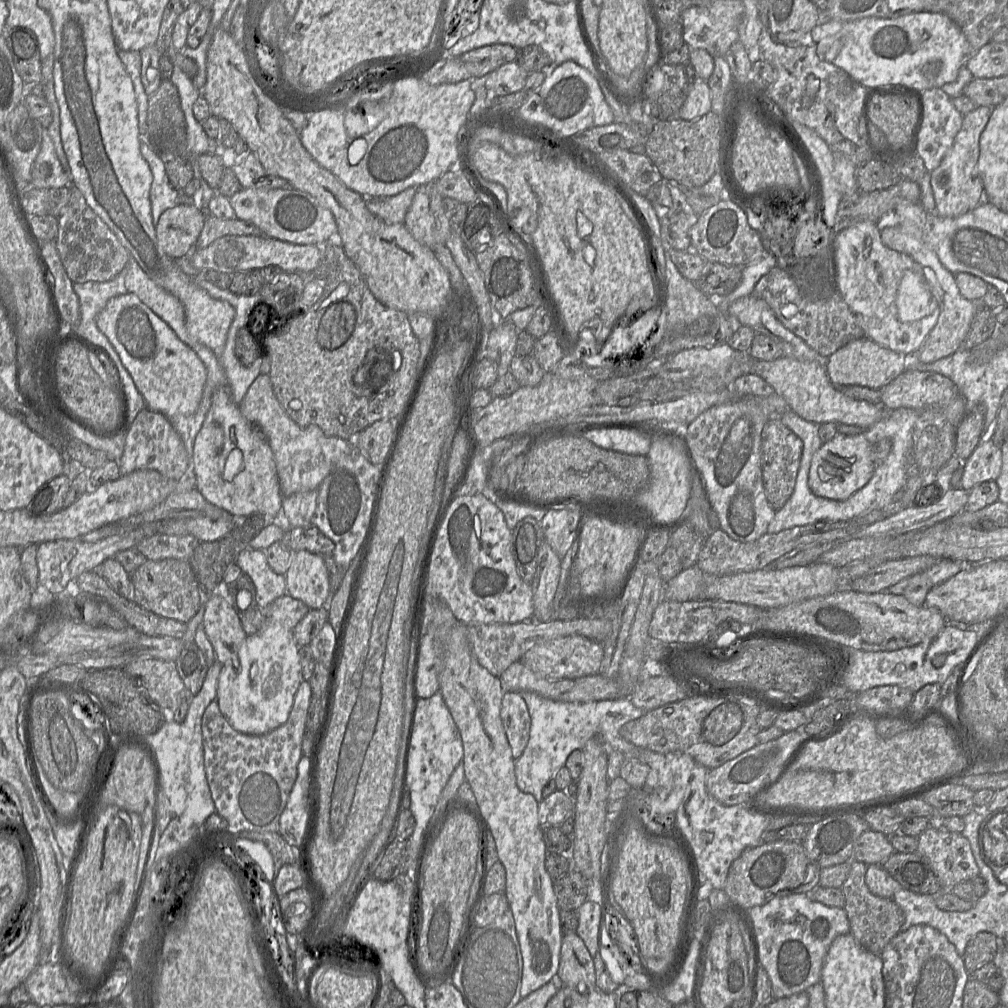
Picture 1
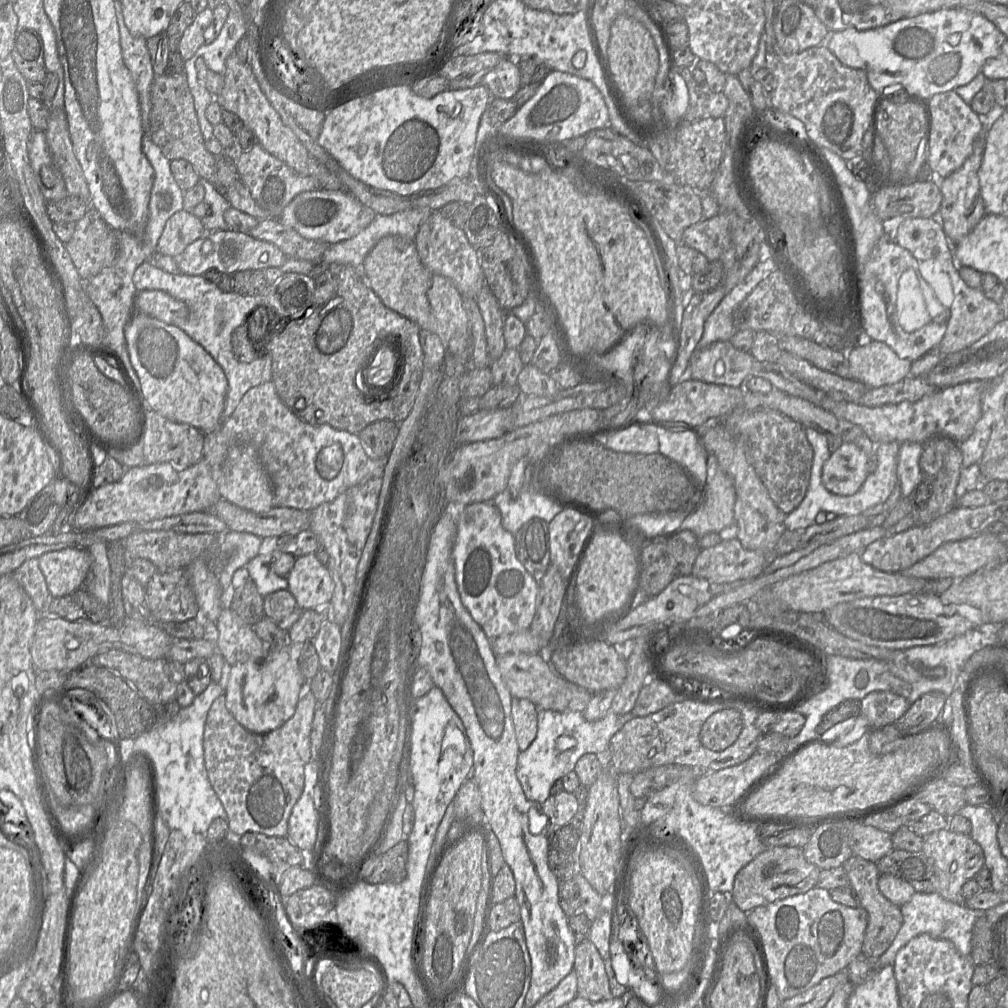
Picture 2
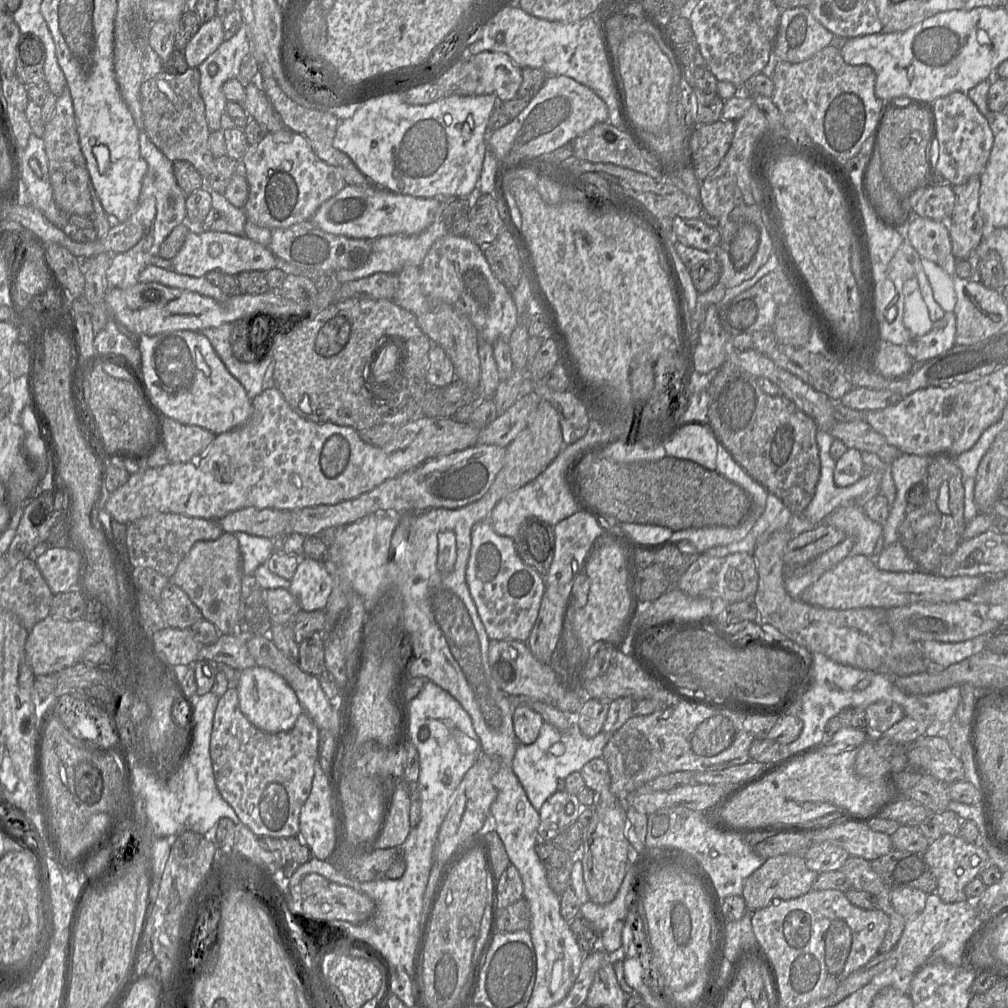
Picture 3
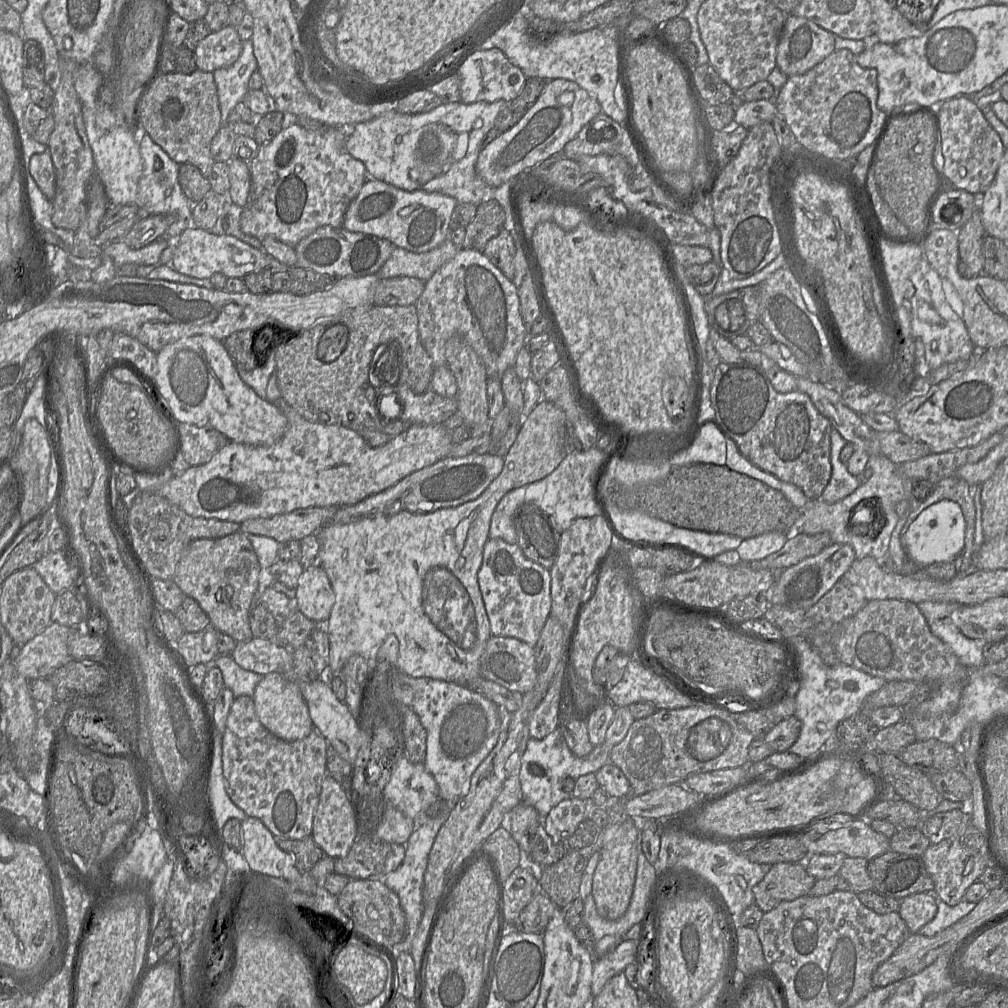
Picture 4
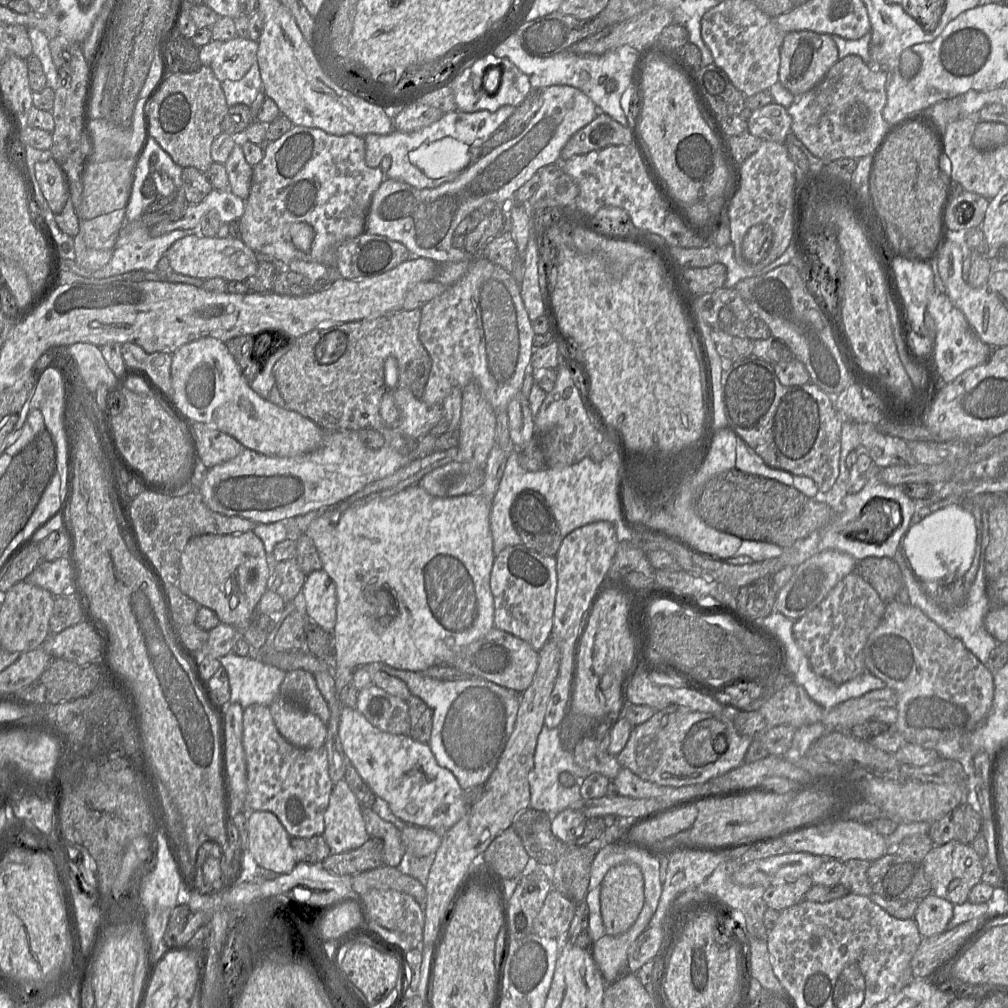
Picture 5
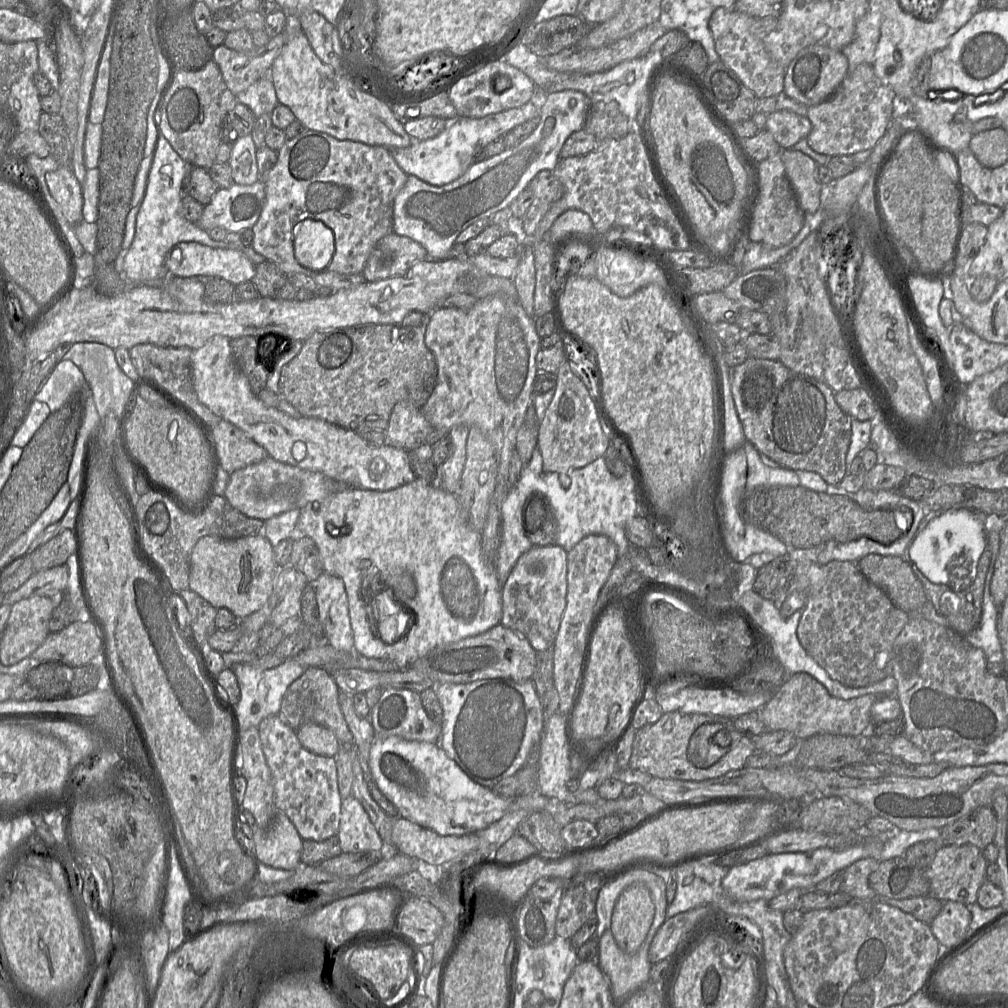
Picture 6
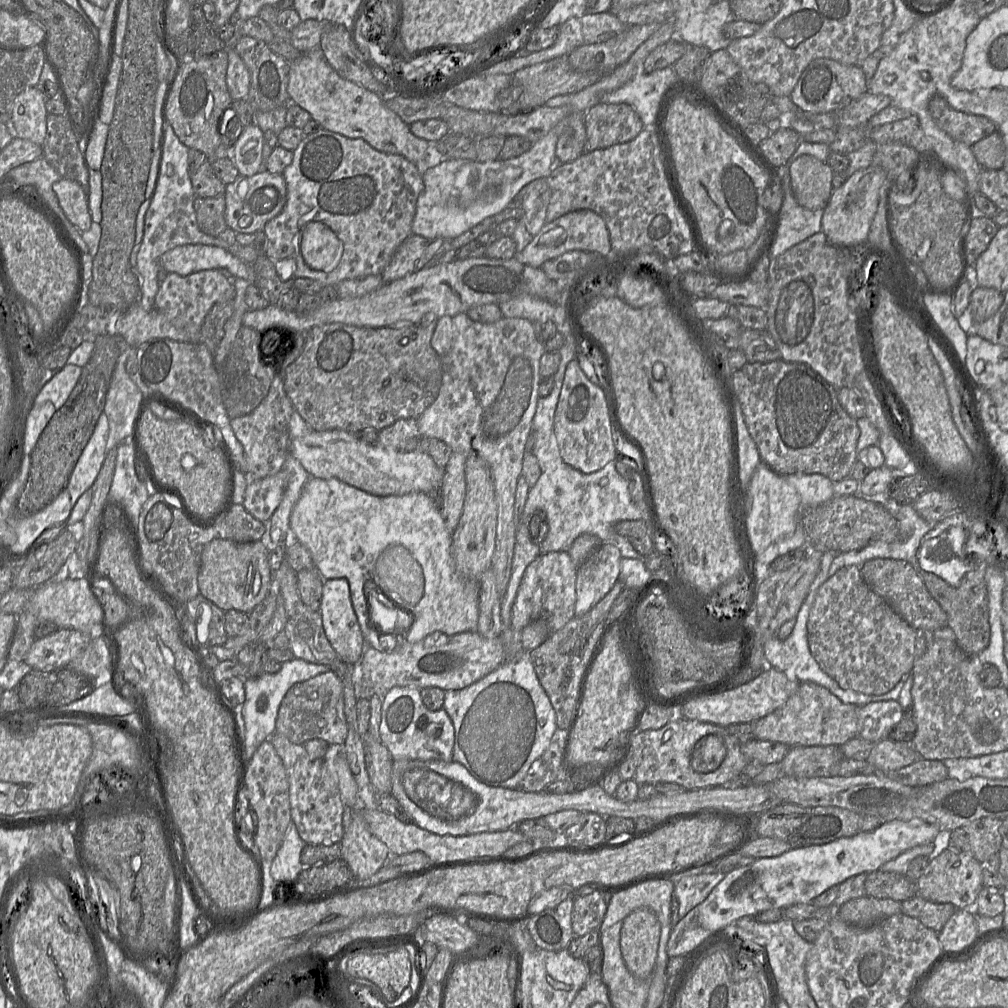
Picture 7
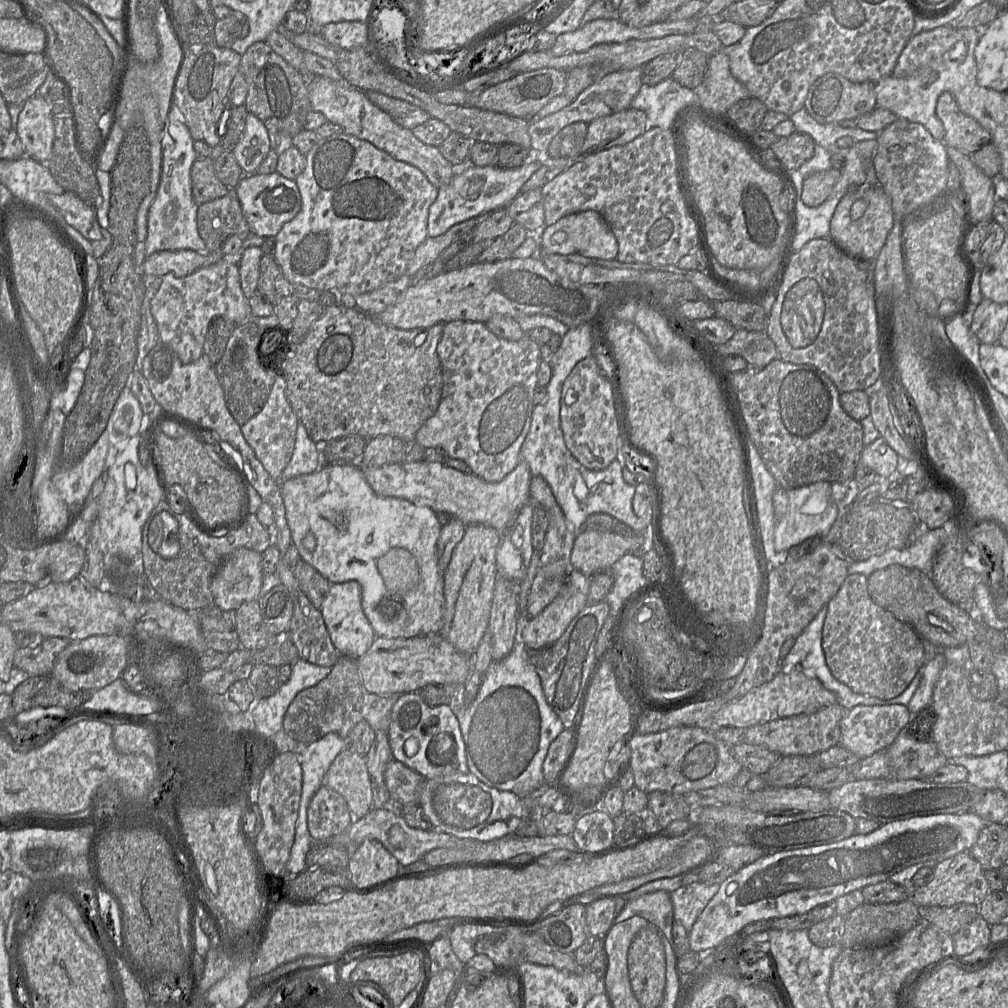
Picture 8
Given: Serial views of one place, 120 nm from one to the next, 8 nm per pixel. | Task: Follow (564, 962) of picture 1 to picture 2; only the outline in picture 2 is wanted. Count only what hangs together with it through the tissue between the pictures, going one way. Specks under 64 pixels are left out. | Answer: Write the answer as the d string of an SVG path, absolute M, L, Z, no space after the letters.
M589 939L576 944L573 971L577 975L577 996L592 1002L614 998L603 959Z

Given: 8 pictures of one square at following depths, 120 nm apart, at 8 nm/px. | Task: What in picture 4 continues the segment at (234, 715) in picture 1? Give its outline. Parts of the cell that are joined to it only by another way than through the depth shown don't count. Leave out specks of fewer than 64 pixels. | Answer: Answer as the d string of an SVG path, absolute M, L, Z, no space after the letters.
M271 672L263 675L252 696L256 715L261 724L274 736L285 741L296 741L307 737L314 729L308 707L298 685L283 674Z

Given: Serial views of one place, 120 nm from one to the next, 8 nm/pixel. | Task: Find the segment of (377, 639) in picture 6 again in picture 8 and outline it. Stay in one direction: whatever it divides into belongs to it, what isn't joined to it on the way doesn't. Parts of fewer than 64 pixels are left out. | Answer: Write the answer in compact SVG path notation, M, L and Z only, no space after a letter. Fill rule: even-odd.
M357 463L325 464L318 471L311 474L300 475L282 482L280 484L280 490L285 506L292 544L298 549L301 559L313 566L330 583L343 583L351 580L359 583L361 587L361 605L376 636L397 638L397 633L399 633L399 629L401 628L407 629L407 633L404 635L406 638L426 634L439 634L443 626L445 598L443 573L439 569L437 557L437 541L442 526L439 524L435 511L426 506L418 506L405 499L377 495L368 484ZM384 600L390 601L391 604L398 608L399 612L397 616L388 618L381 612L380 605Z

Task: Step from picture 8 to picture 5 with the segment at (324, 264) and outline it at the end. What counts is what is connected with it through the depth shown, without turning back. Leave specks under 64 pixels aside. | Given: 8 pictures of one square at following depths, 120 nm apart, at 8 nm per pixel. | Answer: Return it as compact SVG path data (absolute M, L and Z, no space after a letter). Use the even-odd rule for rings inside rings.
M294 125L279 139L266 143L264 152L263 159L253 167L250 193L239 219L242 242L255 253L269 255L286 264L302 260L334 266L335 248L365 232L372 196L386 179L380 168L366 164L364 137L333 135L319 128ZM298 222L307 223L314 229L315 237L309 252L297 249L292 242L290 228Z

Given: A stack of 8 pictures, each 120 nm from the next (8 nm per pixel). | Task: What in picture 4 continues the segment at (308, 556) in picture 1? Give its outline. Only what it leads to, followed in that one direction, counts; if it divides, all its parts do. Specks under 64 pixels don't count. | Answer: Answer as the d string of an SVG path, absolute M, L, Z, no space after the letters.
M321 566L304 569L295 593L296 608L316 625L324 625L335 602L335 593L324 569Z

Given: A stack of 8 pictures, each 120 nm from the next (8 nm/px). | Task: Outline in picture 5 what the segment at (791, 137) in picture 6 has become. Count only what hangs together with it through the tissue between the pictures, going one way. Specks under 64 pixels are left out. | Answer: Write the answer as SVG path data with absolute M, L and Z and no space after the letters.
M772 102L760 109L748 111L748 132L762 140L784 143L791 133L792 118L787 109Z

